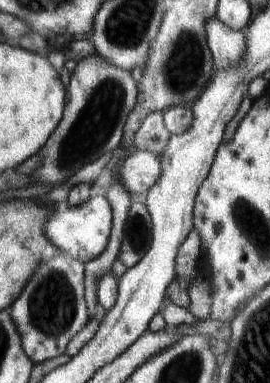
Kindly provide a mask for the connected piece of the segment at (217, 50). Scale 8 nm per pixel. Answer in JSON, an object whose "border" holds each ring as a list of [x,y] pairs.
{"border":[[[214,16],[205,26],[207,42],[213,55],[214,70],[237,66],[245,56],[245,31],[235,32],[219,22]]]}

